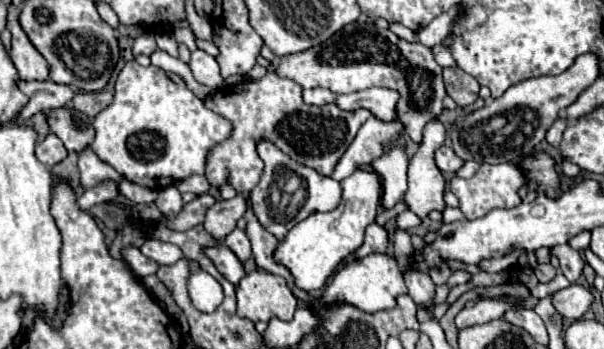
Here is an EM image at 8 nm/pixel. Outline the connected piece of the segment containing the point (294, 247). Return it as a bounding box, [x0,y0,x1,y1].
[274,170,382,292]

